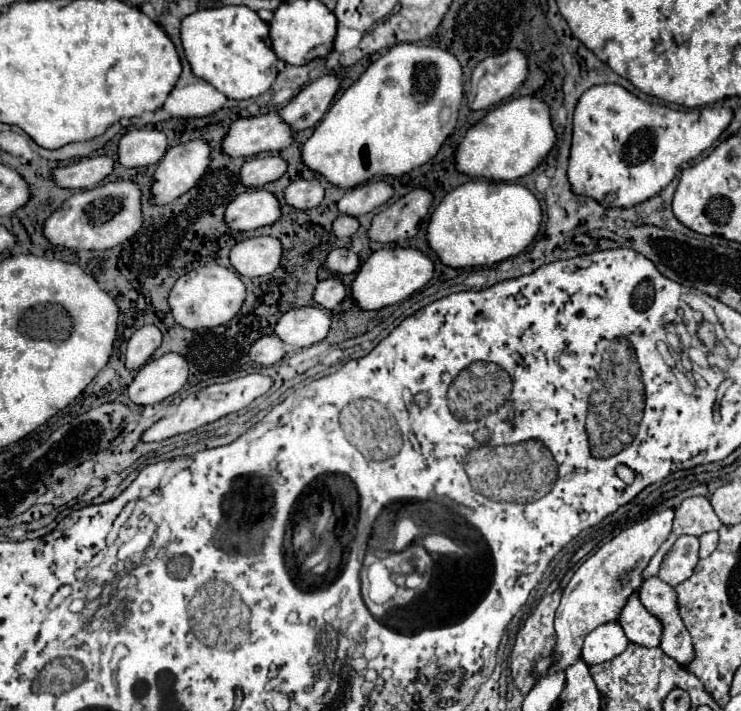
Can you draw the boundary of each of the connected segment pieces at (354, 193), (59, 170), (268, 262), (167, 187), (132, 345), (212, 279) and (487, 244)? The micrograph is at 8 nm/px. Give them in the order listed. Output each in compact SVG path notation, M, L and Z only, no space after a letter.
M371 181L359 187L349 189L337 203L339 213L349 215L349 217L361 217L369 211L373 211L375 207L387 203L393 195L393 189L387 181Z
M105 155L87 157L83 161L61 165L51 171L53 181L63 189L91 189L113 171L113 159Z
M251 237L239 241L231 253L229 261L233 269L243 277L261 277L269 275L279 267L281 259L281 243L273 237Z
M189 141L169 147L157 163L151 185L151 203L163 205L187 193L209 165L209 145L205 141Z
M145 325L137 329L127 341L125 367L127 369L143 367L151 359L151 355L157 351L159 345L161 345L161 331L155 325Z
M203 265L181 275L171 289L169 307L175 323L185 329L211 329L229 323L245 301L245 285L233 269L221 265Z
M477 179L447 193L433 209L427 225L427 243L443 265L453 269L495 265L519 255L531 245L541 225L541 207L535 195L523 185Z

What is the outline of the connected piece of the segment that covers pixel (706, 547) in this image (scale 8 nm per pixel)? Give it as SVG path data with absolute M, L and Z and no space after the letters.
M705 533L705 535L699 537L699 541L701 541L699 555L701 555L701 557L707 557L707 555L711 555L711 553L715 551L717 541L719 541L719 535L717 535L717 533Z

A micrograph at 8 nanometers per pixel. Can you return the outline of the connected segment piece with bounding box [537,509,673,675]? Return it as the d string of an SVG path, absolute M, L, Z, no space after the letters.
M665 509L655 513L653 517L635 523L633 527L621 531L615 539L605 543L597 553L593 553L571 577L567 587L563 589L561 605L555 615L555 631L557 631L557 647L551 657L539 659L537 673L549 675L561 669L567 669L575 659L581 657L583 639L599 625L617 621L623 607L627 605L629 597L639 591L643 585L643 569L647 567L649 559L657 553L661 543L671 533L673 511Z

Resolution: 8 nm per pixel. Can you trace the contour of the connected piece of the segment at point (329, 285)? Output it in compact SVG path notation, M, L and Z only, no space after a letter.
M335 277L319 281L313 291L313 301L323 309L333 309L335 305L339 305L343 301L343 297L345 297L345 287Z

